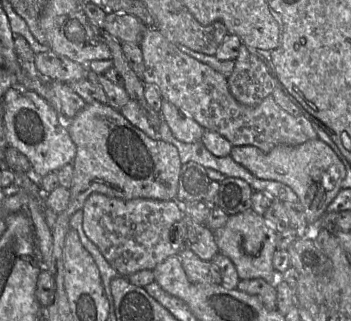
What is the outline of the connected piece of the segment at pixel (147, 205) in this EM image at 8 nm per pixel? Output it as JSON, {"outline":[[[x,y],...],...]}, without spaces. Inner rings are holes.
{"outline":[[[92,193],[82,209],[82,228],[86,236],[98,247],[100,252],[121,275],[127,277],[135,272],[154,268],[166,258],[179,255],[186,245],[186,228],[183,217],[186,214],[182,205],[176,200],[131,199],[109,197],[101,193]]]}

